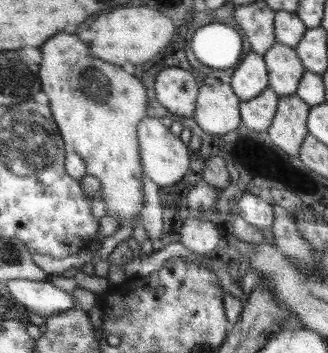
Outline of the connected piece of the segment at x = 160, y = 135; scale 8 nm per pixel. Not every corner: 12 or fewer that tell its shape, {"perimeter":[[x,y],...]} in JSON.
{"perimeter":[[161,119],[138,126],[143,174],[168,187],[188,172],[190,156]]}

